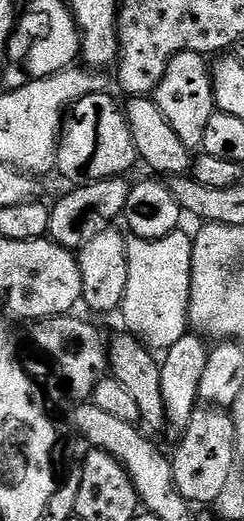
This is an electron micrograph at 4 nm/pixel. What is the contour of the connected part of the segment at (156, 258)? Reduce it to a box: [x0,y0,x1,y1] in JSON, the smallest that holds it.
[121,229,193,353]

